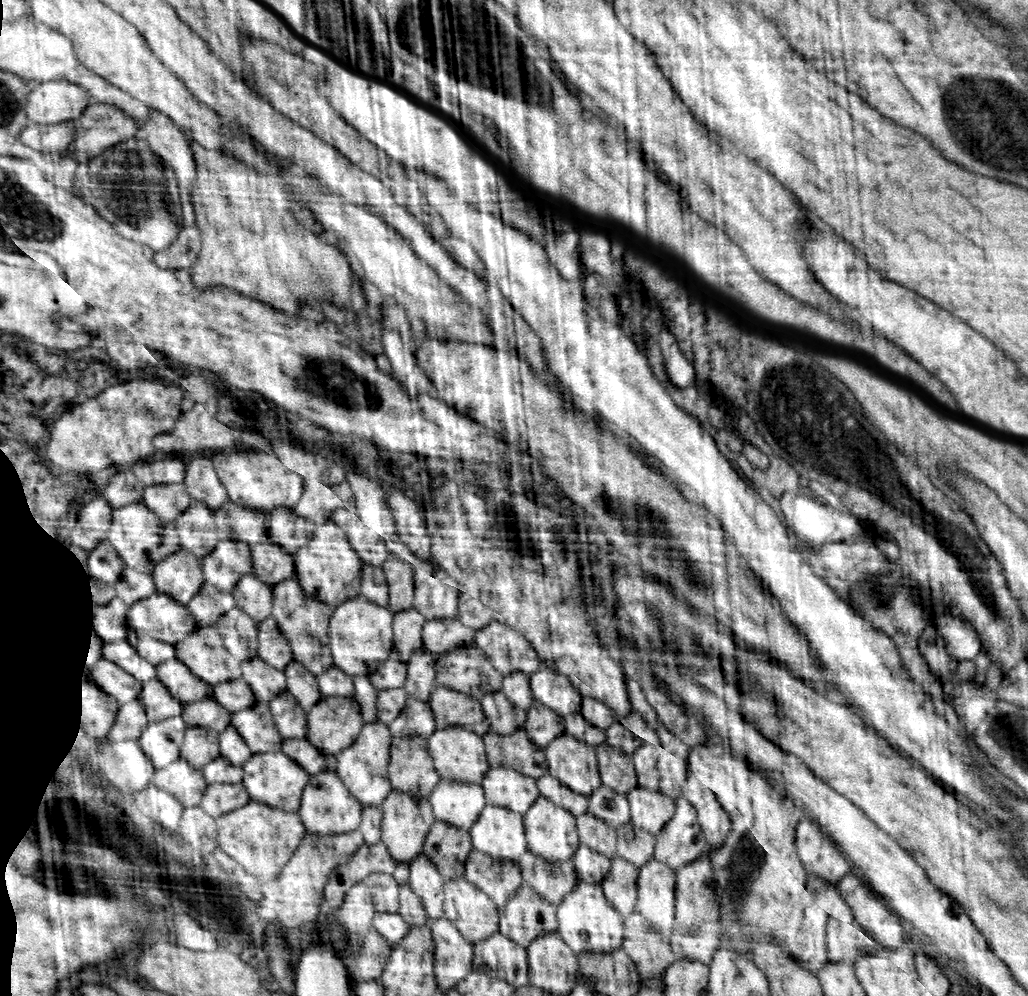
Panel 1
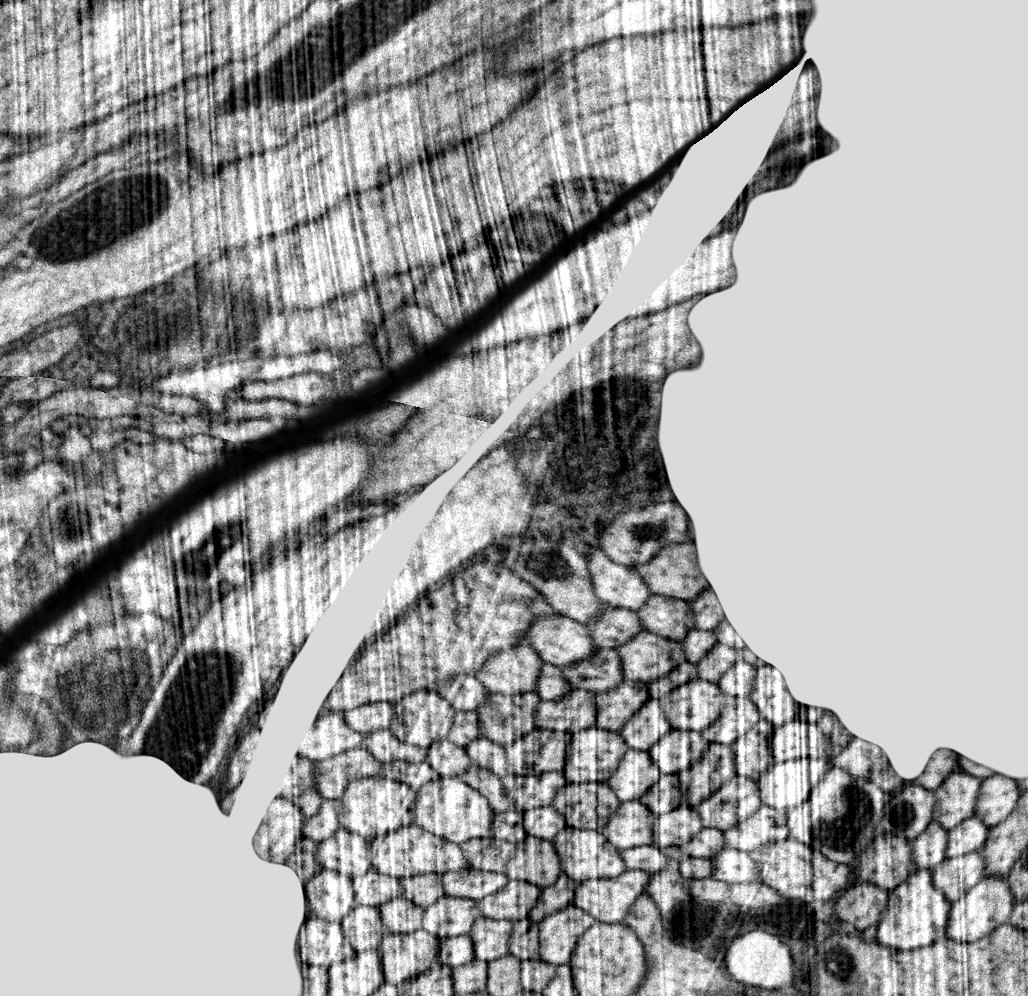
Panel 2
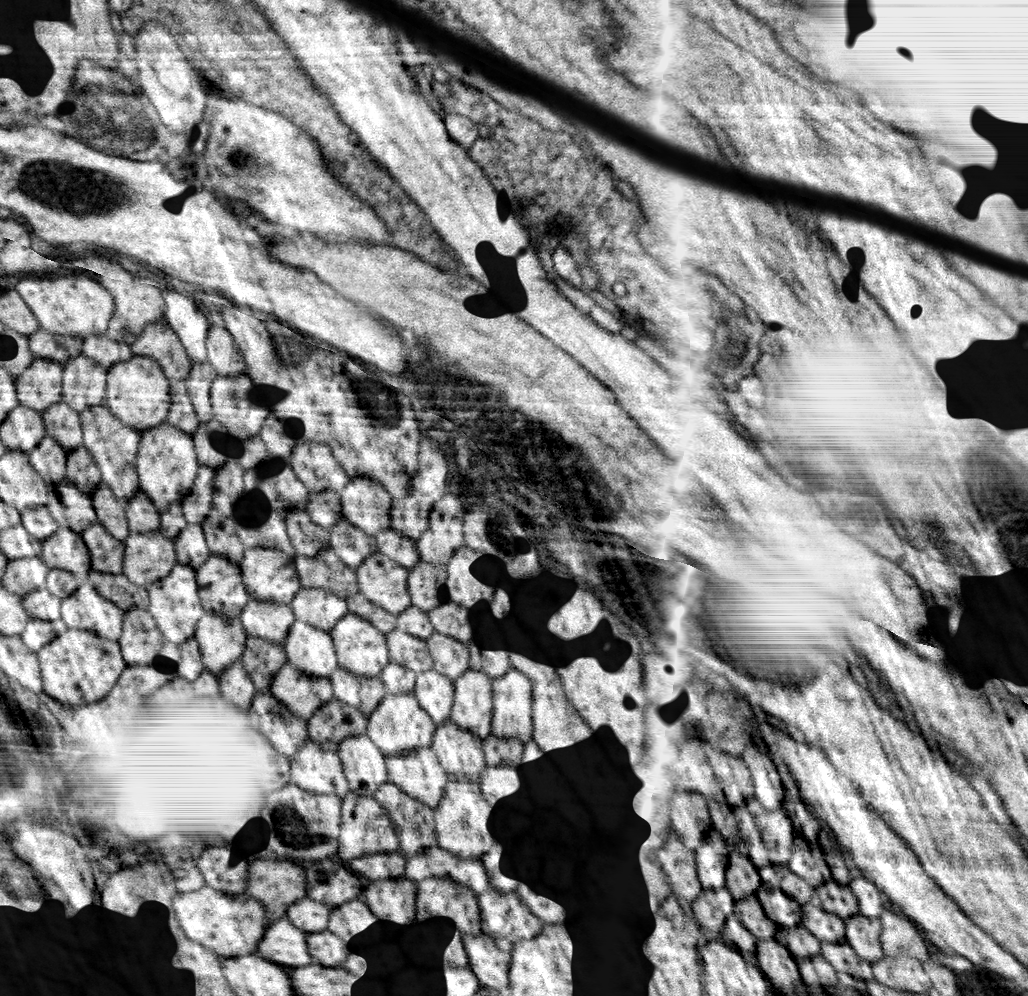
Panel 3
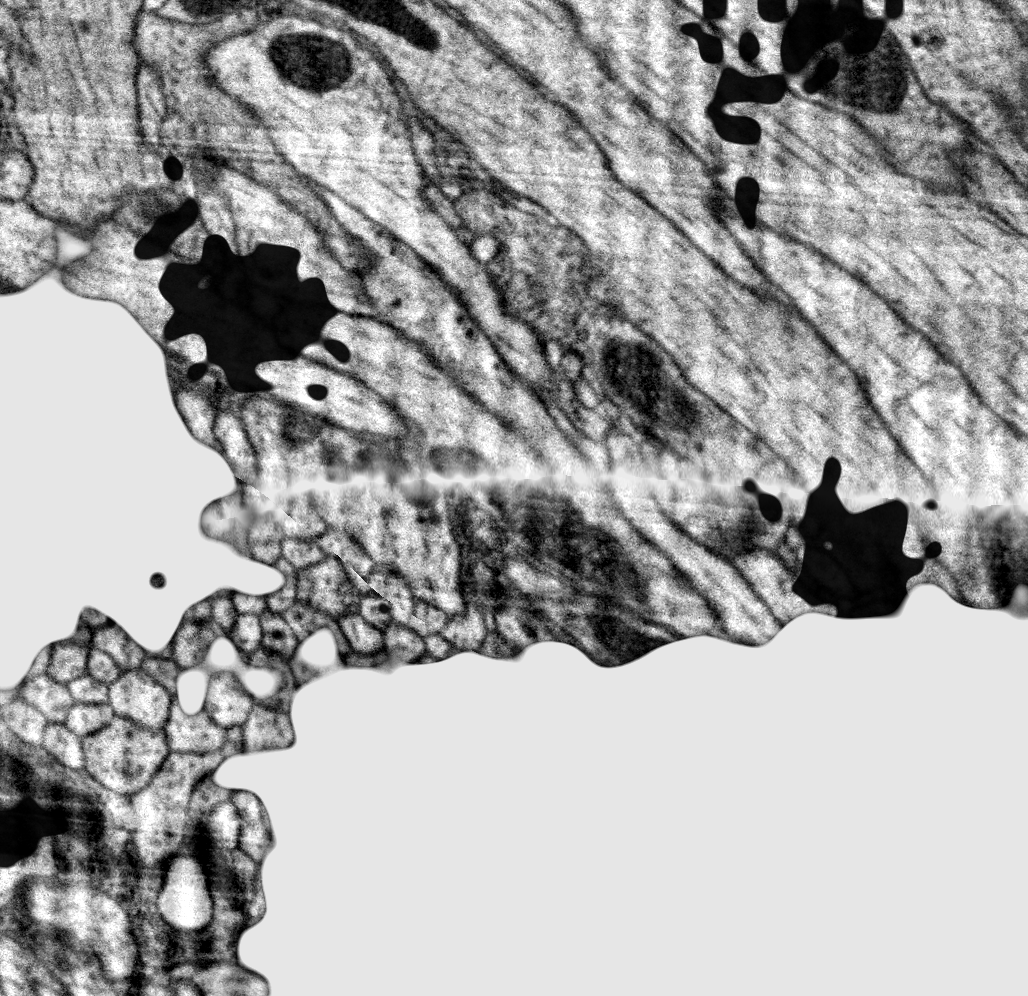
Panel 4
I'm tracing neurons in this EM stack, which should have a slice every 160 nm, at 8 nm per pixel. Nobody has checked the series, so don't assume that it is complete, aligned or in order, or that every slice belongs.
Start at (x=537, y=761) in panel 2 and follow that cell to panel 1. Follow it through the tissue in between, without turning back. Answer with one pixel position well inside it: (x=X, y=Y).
(x=452, y=709)

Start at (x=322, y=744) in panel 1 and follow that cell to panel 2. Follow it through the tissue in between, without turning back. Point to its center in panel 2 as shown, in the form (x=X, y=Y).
(x=534, y=860)

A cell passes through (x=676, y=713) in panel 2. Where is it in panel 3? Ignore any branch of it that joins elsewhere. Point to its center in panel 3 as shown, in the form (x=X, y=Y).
(x=362, y=649)

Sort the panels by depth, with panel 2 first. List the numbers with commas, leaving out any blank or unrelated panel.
2, 3, 4, 1

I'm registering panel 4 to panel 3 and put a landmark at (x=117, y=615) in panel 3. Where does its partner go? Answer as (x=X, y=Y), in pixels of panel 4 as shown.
(x=167, y=689)

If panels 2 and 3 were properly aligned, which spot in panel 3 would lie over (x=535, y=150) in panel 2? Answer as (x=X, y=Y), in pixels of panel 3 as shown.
(x=801, y=305)

